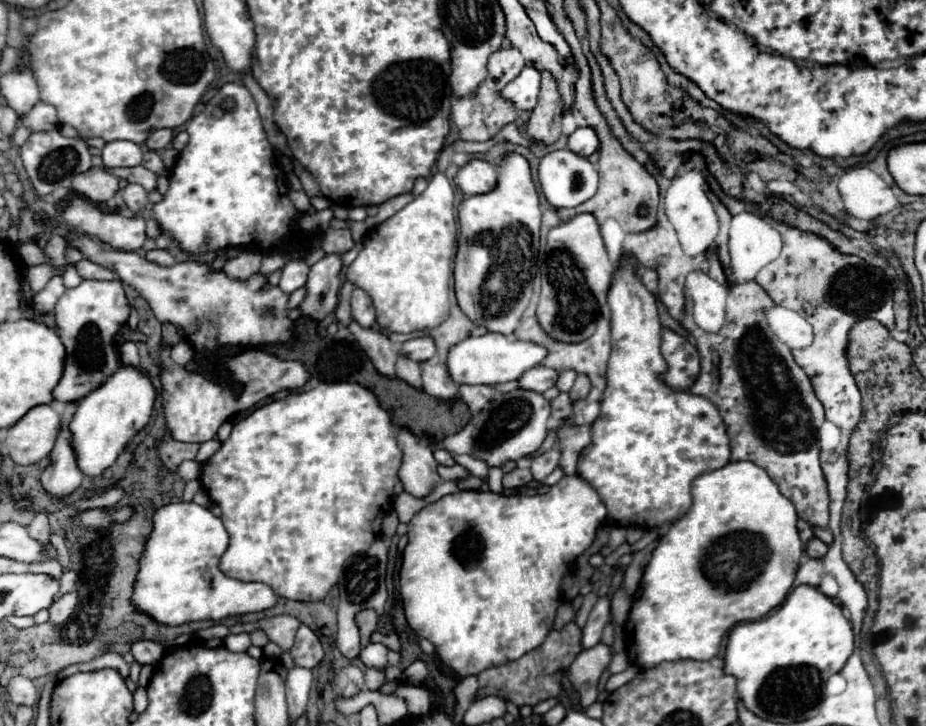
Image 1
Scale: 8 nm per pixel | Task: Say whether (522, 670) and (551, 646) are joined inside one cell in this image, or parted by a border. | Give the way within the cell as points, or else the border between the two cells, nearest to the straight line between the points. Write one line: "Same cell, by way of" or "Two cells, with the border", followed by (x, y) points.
Same cell, by way of (535, 655)

